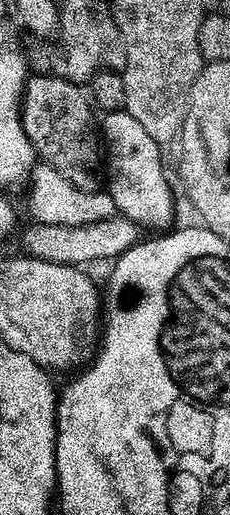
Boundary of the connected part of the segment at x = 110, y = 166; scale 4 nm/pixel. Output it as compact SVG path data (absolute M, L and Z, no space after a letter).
M111 110L100 122L100 138L104 143L104 182L114 201L114 209L119 215L130 218L139 227L148 226L152 232L162 232L171 225L174 218L174 194L170 191L170 182L162 171L163 147L141 124L125 110Z

